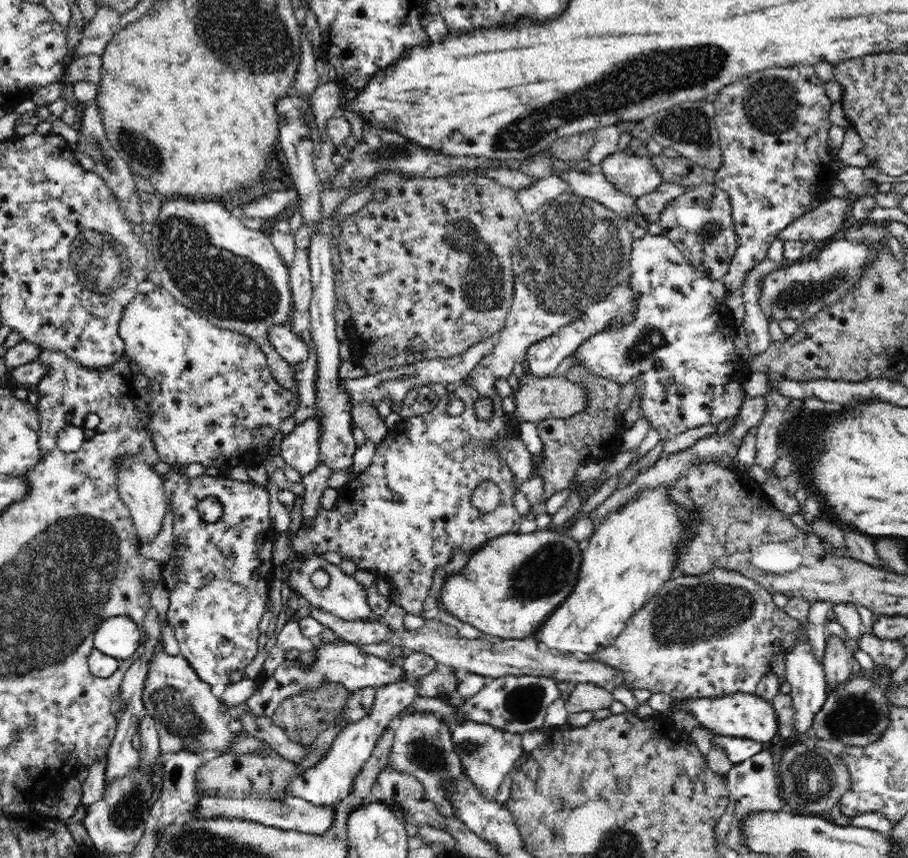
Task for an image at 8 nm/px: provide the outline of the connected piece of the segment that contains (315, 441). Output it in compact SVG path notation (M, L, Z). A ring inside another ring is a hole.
M318 416L307 418L283 436L280 456L288 466L292 466L301 476L306 476L318 468L320 460L320 423Z

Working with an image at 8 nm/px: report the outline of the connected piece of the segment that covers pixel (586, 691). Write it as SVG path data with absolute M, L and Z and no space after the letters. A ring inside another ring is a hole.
M582 682L573 684L573 691L565 701L565 707L569 714L594 712L602 710L602 708L609 708L613 701L612 693L606 691L605 688Z

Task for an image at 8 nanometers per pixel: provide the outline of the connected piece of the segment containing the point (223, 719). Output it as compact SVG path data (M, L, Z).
M160 649L154 652L150 664L142 703L147 714L154 717L162 755L178 754L180 751L194 755L223 755L235 737L234 731L230 730L230 722L234 720L233 710L212 694L211 684L202 681L181 654L170 656Z

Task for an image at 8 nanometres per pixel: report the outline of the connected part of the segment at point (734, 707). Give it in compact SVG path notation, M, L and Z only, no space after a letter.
M755 694L724 695L720 699L678 698L673 699L669 712L686 710L705 726L720 736L733 736L734 738L750 738L768 746L774 736L779 734L779 720L776 719L776 711L770 701L762 699Z

